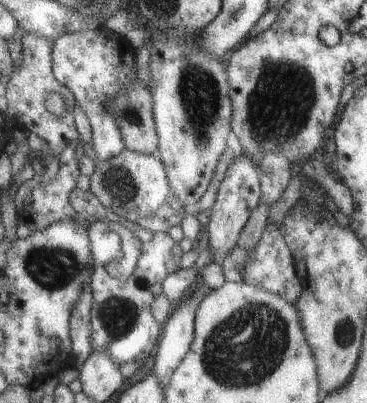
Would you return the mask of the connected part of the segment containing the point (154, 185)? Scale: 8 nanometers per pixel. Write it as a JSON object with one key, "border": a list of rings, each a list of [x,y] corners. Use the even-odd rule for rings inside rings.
{"border":[[[126,148],[118,156],[98,161],[90,183],[90,190],[108,211],[145,229],[168,232],[170,228],[180,225],[188,213],[185,205],[174,194],[169,183],[166,165],[158,156]]]}

